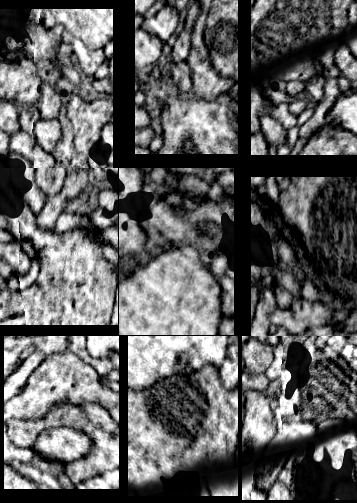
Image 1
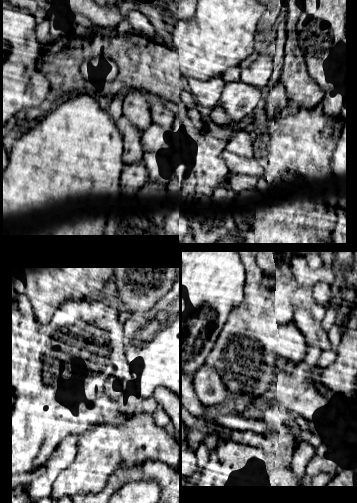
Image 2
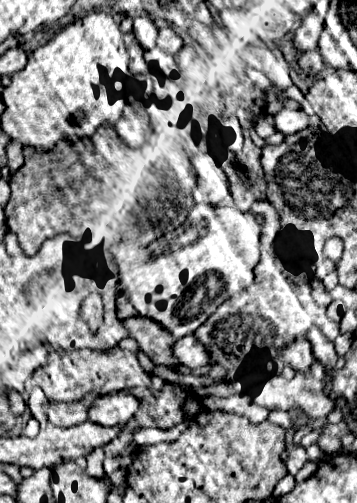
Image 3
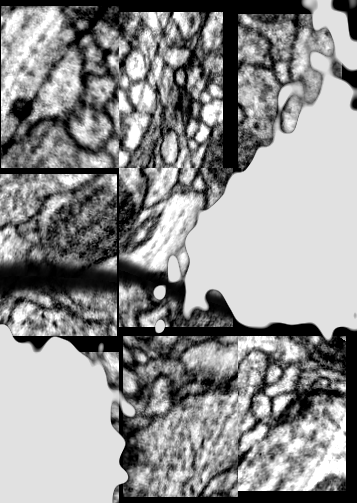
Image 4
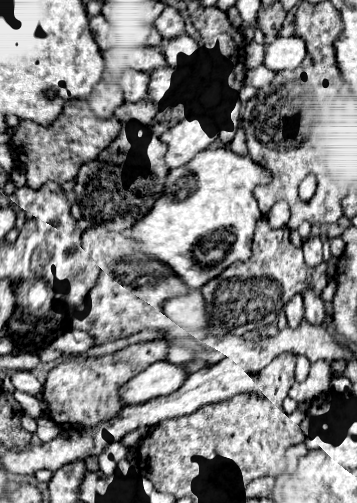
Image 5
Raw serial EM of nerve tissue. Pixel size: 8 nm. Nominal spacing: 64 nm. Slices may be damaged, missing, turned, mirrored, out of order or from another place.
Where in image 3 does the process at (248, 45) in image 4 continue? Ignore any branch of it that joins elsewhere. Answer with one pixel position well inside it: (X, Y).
(337, 52)

